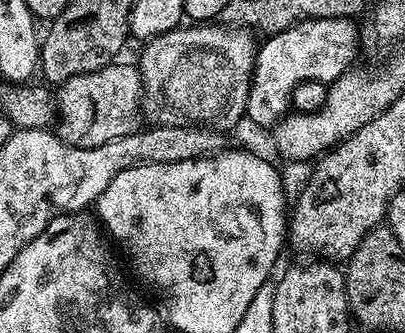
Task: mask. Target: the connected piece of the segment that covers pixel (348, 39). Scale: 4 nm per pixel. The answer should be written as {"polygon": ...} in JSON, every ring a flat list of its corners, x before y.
{"polygon":[[310,18,306,22,297,22,284,32,269,35,266,42,257,47,254,55,254,74,250,77,250,91,246,100,245,117,251,118,258,126,273,127,278,119,291,109,294,86,302,81,320,81,329,84,335,81,343,71,349,69,354,53,358,50,357,21,349,18]]}

